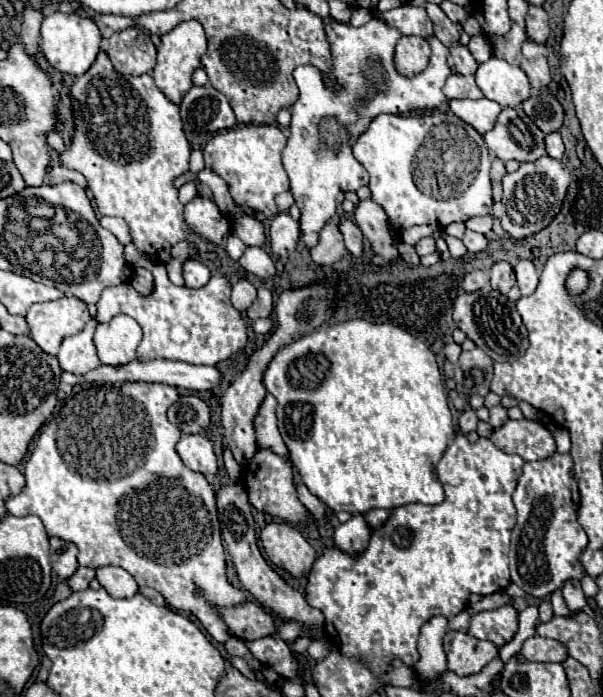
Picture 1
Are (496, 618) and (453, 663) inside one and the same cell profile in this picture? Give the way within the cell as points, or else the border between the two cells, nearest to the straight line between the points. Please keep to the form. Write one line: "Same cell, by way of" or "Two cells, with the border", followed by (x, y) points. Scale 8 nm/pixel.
Two cells, with the border (468, 631), (469, 635), (472, 635), (473, 637), (476, 637), (480, 640), (490, 641), (491, 643), (494, 643), (498, 648), (500, 648)

